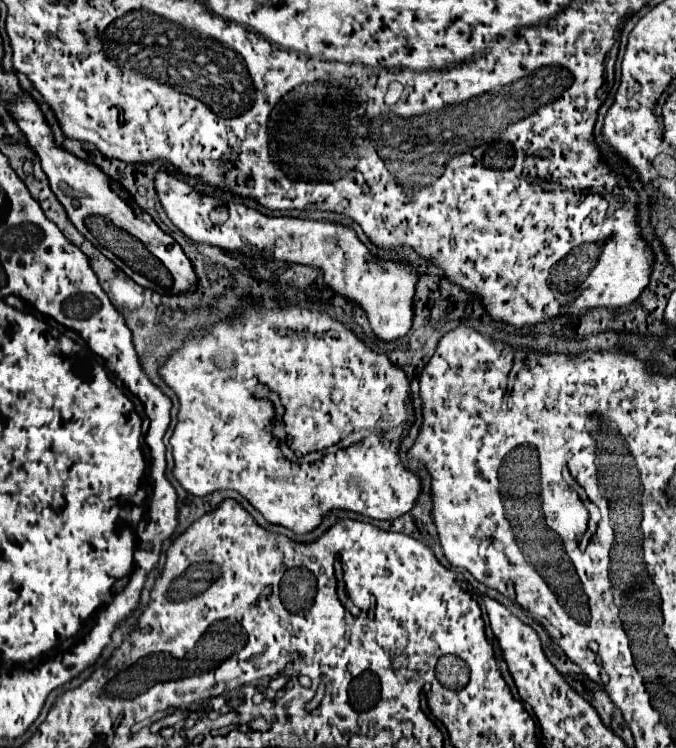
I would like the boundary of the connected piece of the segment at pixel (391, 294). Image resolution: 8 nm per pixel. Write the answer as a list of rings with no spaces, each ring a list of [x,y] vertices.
[[[161,168],[155,174],[155,190],[161,200],[163,210],[167,212],[167,218],[191,240],[195,242],[205,242],[229,252],[243,252],[249,258],[265,258],[265,260],[279,260],[279,262],[291,262],[291,264],[309,264],[315,266],[323,272],[325,284],[329,284],[337,294],[345,296],[347,300],[357,302],[365,312],[371,322],[371,328],[377,338],[381,340],[395,340],[399,336],[405,336],[411,328],[413,320],[413,294],[415,294],[415,284],[419,280],[419,272],[415,266],[409,262],[395,262],[395,260],[385,260],[369,254],[367,246],[357,238],[355,230],[343,224],[335,224],[329,220],[301,220],[301,218],[291,218],[291,216],[265,216],[259,210],[247,208],[243,204],[227,204],[229,210],[229,220],[225,224],[213,224],[209,220],[209,212],[215,204],[211,196],[201,196],[189,182],[169,174],[165,168]]]

